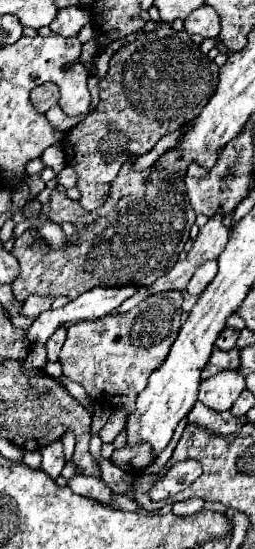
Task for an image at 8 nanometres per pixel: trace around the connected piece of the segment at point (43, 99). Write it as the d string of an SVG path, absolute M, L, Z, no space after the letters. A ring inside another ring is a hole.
M47 81L45 85L39 85L31 91L31 103L41 115L45 115L51 107L55 107L57 101L59 101L59 89L51 81Z

